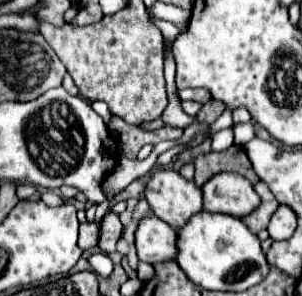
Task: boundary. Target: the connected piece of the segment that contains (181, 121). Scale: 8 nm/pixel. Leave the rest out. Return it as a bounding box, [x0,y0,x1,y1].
[161,83,197,129]

